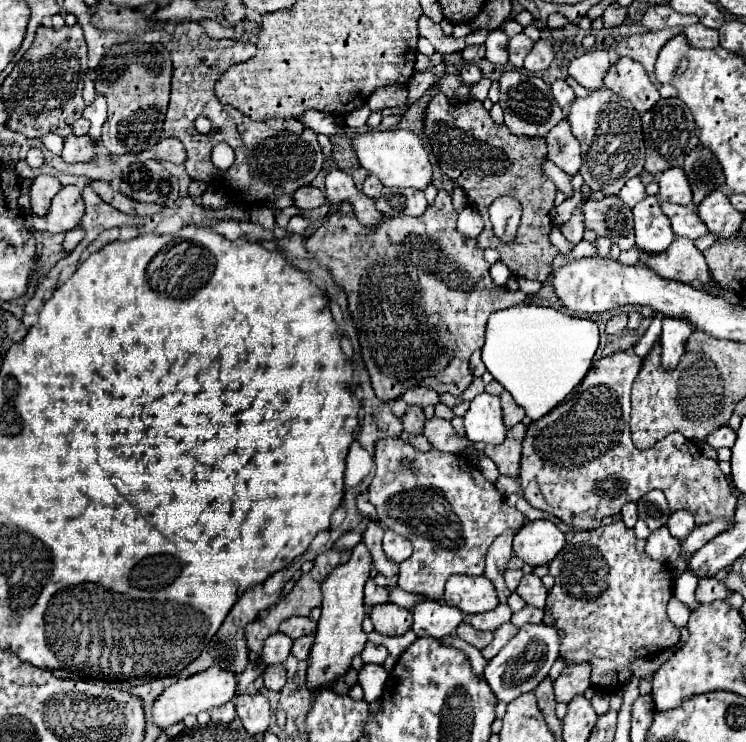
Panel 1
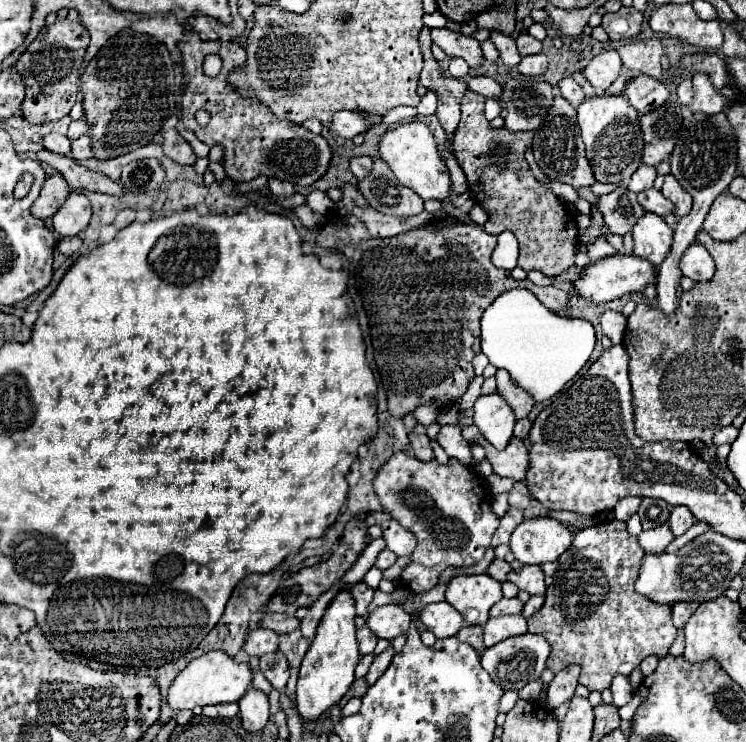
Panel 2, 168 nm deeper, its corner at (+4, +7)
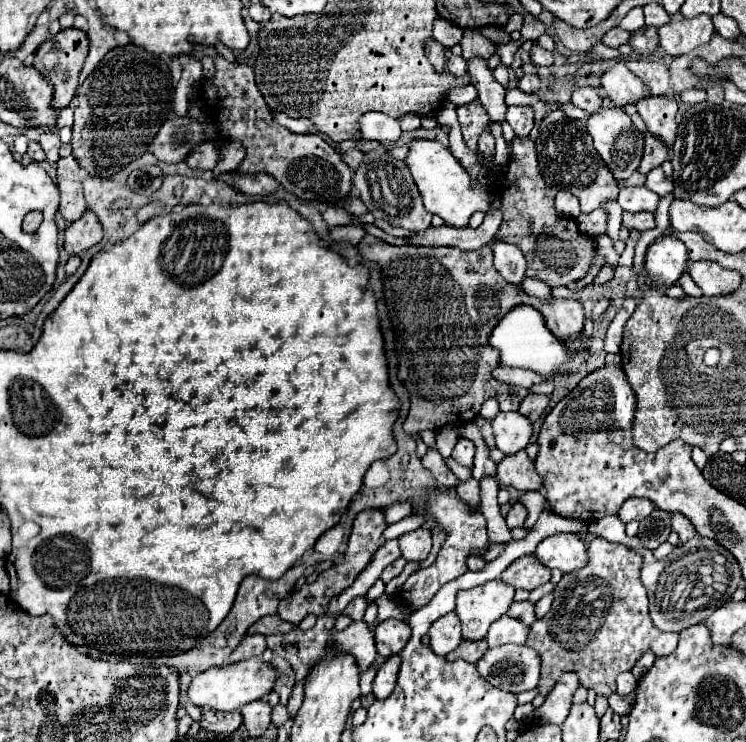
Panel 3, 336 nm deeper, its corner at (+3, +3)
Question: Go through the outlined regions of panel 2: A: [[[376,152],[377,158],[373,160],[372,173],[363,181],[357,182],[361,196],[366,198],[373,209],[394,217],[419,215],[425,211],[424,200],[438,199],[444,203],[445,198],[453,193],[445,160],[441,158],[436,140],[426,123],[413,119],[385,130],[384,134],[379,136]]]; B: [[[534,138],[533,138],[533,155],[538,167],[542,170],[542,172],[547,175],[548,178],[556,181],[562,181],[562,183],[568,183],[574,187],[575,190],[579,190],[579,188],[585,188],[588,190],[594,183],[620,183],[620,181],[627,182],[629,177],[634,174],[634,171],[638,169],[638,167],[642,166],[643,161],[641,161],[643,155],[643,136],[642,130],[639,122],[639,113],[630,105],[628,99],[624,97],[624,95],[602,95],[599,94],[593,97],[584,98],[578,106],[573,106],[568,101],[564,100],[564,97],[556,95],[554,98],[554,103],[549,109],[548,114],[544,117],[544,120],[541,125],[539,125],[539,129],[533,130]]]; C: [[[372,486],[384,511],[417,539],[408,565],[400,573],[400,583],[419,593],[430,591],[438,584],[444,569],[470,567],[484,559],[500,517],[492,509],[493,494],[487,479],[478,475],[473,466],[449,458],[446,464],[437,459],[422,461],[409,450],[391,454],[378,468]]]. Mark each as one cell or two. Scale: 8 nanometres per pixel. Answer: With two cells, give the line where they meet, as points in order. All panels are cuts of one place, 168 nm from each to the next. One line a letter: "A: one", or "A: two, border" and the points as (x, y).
A: two, border (377, 158), (386, 165), (402, 184), (411, 188), (423, 200)
B: two, border (576, 107), (576, 123), (584, 146), (585, 159), (596, 181)
C: one

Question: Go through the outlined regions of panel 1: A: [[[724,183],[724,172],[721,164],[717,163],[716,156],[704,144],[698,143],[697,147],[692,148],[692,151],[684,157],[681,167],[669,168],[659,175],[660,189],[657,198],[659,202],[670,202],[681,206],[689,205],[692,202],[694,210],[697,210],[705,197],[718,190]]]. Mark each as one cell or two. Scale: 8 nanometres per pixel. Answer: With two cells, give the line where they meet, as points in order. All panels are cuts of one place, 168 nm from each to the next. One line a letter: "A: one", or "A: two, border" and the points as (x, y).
A: two, border (681, 166), (689, 184), (692, 201)

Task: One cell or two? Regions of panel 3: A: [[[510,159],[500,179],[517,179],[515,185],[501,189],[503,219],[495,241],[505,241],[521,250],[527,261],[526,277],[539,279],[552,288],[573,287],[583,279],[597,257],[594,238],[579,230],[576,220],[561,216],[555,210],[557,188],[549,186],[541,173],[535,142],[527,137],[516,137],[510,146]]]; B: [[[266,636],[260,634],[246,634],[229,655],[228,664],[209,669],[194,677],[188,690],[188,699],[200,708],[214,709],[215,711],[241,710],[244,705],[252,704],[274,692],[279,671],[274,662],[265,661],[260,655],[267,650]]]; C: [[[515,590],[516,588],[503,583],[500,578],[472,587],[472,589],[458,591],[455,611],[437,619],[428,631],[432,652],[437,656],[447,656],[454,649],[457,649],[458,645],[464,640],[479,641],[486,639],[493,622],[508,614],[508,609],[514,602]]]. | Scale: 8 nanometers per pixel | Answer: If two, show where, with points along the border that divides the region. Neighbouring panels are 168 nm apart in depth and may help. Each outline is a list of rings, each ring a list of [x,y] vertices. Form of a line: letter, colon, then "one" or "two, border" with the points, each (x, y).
A: one
B: two, border (259, 656), (244, 658), (228, 664)
C: two, border (454, 612), (460, 620), (461, 638), (463, 640)

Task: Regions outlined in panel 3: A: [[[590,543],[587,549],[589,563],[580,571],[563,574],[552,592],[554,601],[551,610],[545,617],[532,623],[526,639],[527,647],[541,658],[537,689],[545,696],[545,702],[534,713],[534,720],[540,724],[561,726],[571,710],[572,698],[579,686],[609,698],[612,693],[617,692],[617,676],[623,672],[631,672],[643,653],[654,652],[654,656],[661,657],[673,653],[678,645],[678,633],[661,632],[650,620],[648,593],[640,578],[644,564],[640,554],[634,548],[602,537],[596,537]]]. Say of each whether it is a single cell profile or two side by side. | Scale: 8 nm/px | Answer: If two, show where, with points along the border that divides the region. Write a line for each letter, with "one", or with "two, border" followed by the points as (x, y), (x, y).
A: two, border (580, 685), (577, 676), (572, 671), (566, 671), (555, 682), (546, 696)

